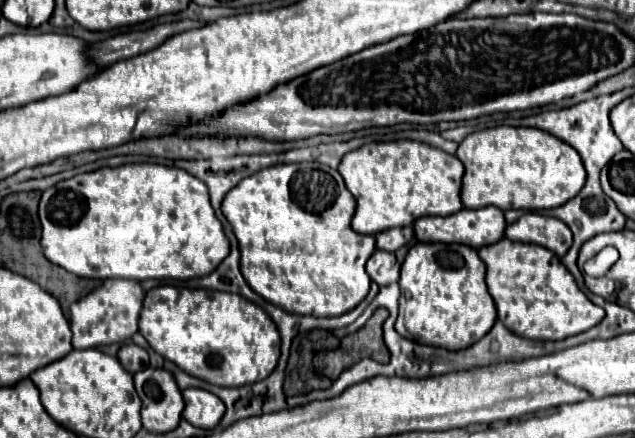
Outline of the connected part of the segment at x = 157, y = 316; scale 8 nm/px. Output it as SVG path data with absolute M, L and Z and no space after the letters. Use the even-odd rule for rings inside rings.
M158 286L146 294L140 334L166 360L190 376L238 388L266 378L280 358L280 334L266 312L240 294Z

